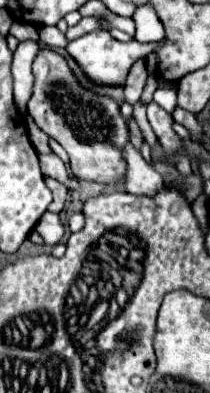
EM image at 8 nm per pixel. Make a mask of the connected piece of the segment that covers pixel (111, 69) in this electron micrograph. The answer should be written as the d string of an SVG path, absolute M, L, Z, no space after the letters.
M92 31L88 35L82 35L74 41L70 41L66 45L68 55L80 65L80 69L84 71L84 75L94 83L94 85L102 85L102 87L124 87L126 85L126 77L130 67L140 59L146 57L148 49L152 51L154 47L160 47L164 44L164 40L156 43L138 43L138 41L128 41L128 43L120 43L116 41L108 31Z

